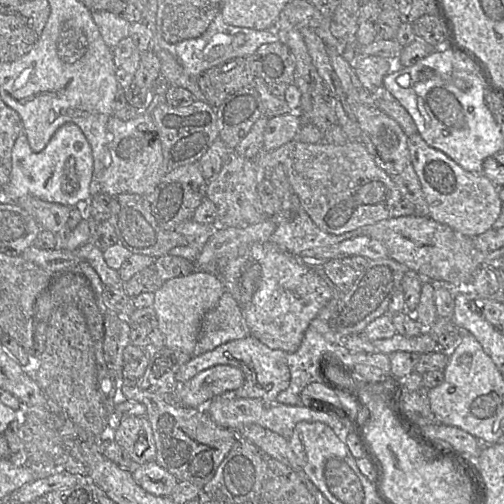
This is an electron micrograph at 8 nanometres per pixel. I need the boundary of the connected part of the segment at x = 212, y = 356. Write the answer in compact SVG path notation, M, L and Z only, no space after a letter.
M249 335L245 338L232 340L217 348L199 355L192 355L177 372L176 380L181 385L198 373L215 365L229 365L240 369L244 375L244 383L236 390L228 391L226 396L237 398L261 399L265 403L275 403L279 393L286 390L290 384L290 370L287 364L288 353L269 348L257 338Z

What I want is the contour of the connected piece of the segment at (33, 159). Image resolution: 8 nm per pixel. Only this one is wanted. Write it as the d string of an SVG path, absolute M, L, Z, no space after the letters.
M68 122L57 129L47 146L39 152L30 147L25 133L20 133L12 148L10 178L1 198L6 198L6 203L17 203L24 196L34 196L45 201L75 206L79 201L89 202L91 196L91 182L93 175L92 149L82 130L76 124Z

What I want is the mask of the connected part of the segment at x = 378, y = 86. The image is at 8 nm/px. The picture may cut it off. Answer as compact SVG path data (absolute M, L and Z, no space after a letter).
M358 56L358 58L356 59L356 61L354 63L350 63L359 79L359 81L361 82L361 84L363 85L363 87L365 87L367 90L369 90L371 93L373 93L376 98L377 97L381 97L383 99L393 99L395 100L395 98L384 88L383 86L383 79L384 77L393 71L398 71L401 68L406 68L406 67L401 67L400 65L397 66L397 63L394 60L389 60L389 59L385 59L379 56Z

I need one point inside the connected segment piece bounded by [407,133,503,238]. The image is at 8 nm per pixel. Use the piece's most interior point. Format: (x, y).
(467, 202)

